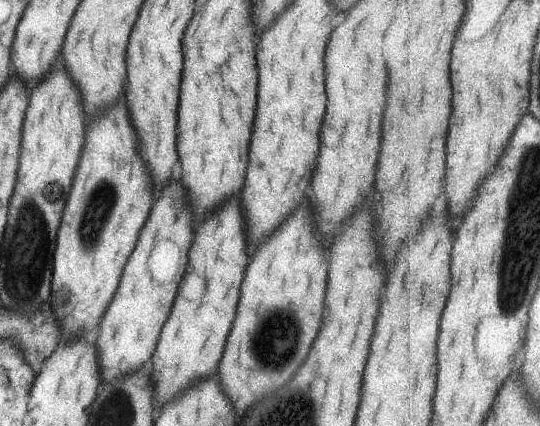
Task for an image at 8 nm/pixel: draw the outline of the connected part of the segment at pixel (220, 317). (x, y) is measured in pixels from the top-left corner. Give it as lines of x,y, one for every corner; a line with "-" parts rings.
236,199
226,201
224,205
220,205
220,209
216,209
216,213
212,213
212,217
206,217
204,221
201,221
196,229
194,241
187,253
187,264
183,276
176,288
172,309
169,311
166,323
159,331
154,351
149,357
149,383
153,386
152,401
155,410
162,408
194,381
202,380
202,377
211,375
217,369
234,319
241,281
249,258
238,201

